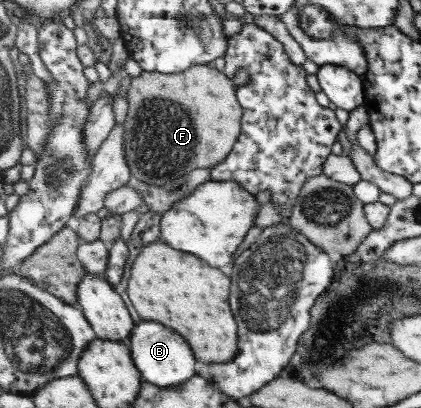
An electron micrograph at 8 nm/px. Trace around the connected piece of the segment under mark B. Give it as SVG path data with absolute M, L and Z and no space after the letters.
M143 321L134 327L135 333L131 332L129 339L130 352L134 358L135 365L139 365L139 371L143 373L145 381L151 381L159 387L169 387L169 385L181 385L187 379L195 375L197 369L197 359L193 355L193 349L189 343L175 333L173 329L159 325L155 321Z

